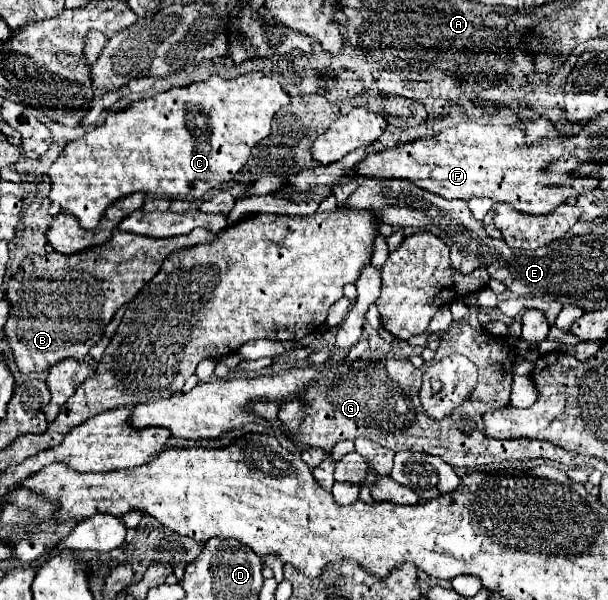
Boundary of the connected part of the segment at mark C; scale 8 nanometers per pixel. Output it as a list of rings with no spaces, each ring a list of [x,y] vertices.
[[[249,72],[249,74],[237,76],[237,78],[221,78],[221,76],[213,74],[213,76],[209,76],[209,78],[203,80],[203,82],[195,82],[195,84],[185,86],[185,88],[171,88],[171,90],[167,90],[167,92],[163,92],[163,94],[155,94],[155,96],[143,100],[143,102],[139,104],[139,108],[129,108],[129,110],[125,110],[125,112],[113,112],[111,116],[107,116],[107,120],[105,120],[101,126],[93,128],[93,130],[87,132],[83,138],[75,140],[75,142],[69,142],[69,144],[61,150],[61,154],[59,154],[59,158],[53,162],[53,166],[49,168],[49,180],[51,180],[49,198],[51,198],[53,202],[57,202],[65,212],[73,214],[73,216],[79,220],[79,224],[81,224],[83,228],[89,228],[89,230],[99,224],[99,220],[101,220],[101,216],[103,216],[103,212],[105,212],[105,208],[107,208],[109,204],[113,204],[115,200],[119,200],[119,198],[123,198],[123,196],[127,196],[127,194],[131,194],[131,192],[163,194],[163,196],[169,196],[169,198],[173,198],[173,200],[177,200],[177,198],[179,198],[179,200],[193,200],[193,198],[199,200],[199,198],[205,194],[205,190],[209,190],[209,188],[213,188],[213,186],[221,186],[221,184],[233,180],[233,176],[247,164],[247,160],[249,160],[249,156],[251,156],[251,148],[257,146],[263,138],[267,138],[267,136],[271,134],[271,120],[273,120],[273,116],[277,114],[277,110],[279,110],[281,106],[287,106],[287,104],[289,104],[289,94],[281,88],[281,84],[279,84],[275,78],[267,78],[263,72]]]

